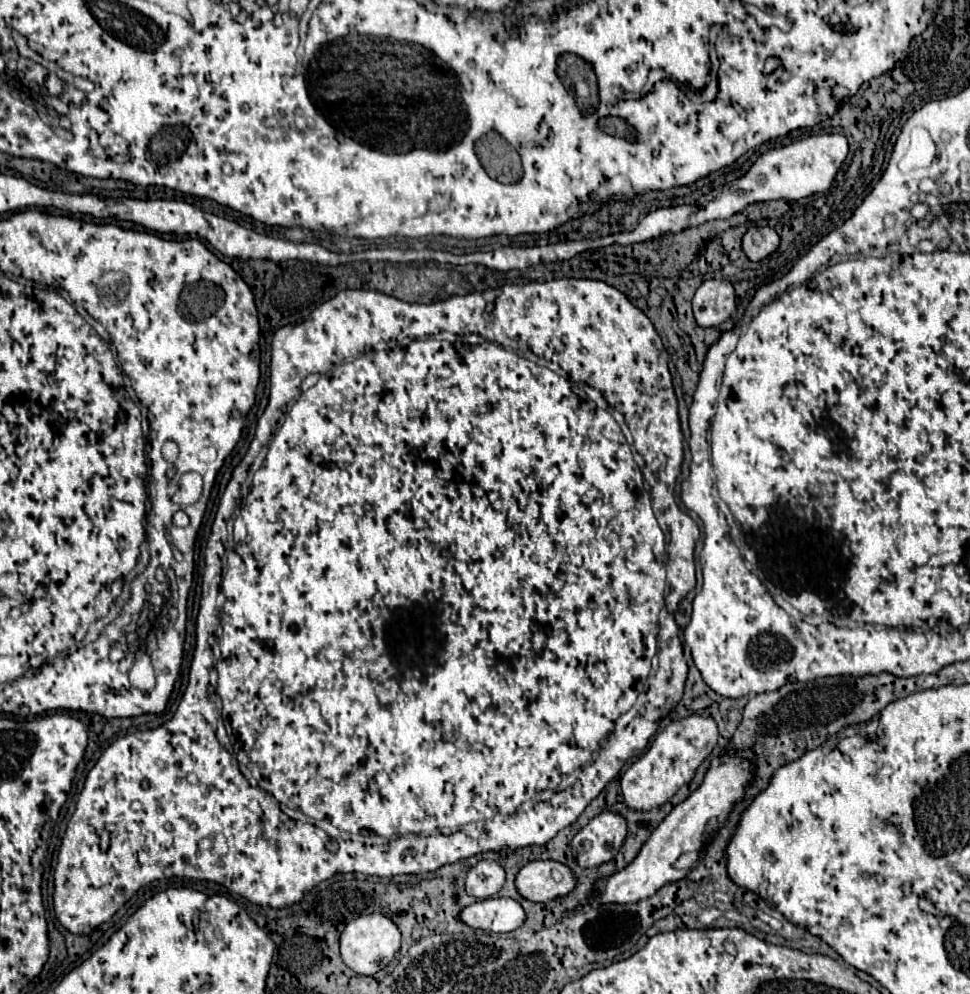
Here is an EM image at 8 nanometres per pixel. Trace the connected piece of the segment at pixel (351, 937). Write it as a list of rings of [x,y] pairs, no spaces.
[[[363,913],[349,921],[341,933],[341,957],[347,967],[359,975],[373,975],[381,965],[389,963],[399,951],[401,933],[397,925],[383,913]]]

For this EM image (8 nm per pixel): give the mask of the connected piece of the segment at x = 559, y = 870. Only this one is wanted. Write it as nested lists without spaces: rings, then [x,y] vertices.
[[[529,861],[515,877],[519,895],[527,901],[545,903],[567,895],[575,885],[571,871],[557,861]]]

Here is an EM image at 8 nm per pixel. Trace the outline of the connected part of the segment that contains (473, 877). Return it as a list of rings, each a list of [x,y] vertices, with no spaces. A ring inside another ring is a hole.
[[[481,859],[467,873],[465,891],[473,897],[487,899],[493,897],[505,883],[505,869],[497,861]]]

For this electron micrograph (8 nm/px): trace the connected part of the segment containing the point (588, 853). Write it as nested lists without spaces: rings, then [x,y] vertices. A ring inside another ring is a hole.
[[[603,811],[591,819],[571,841],[571,853],[579,867],[597,867],[611,861],[627,835],[627,823],[621,815]]]

